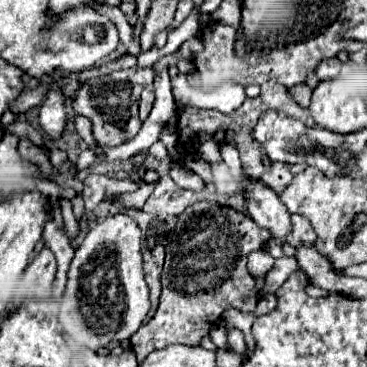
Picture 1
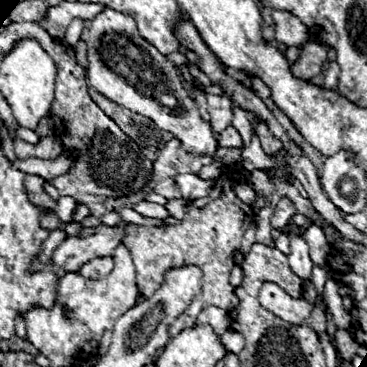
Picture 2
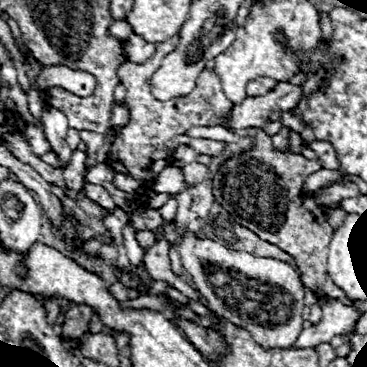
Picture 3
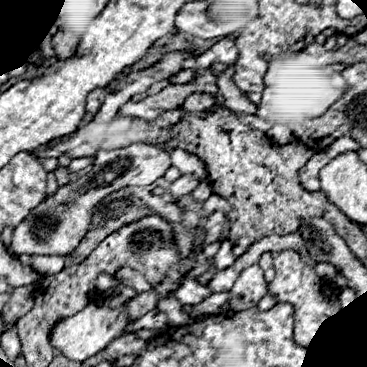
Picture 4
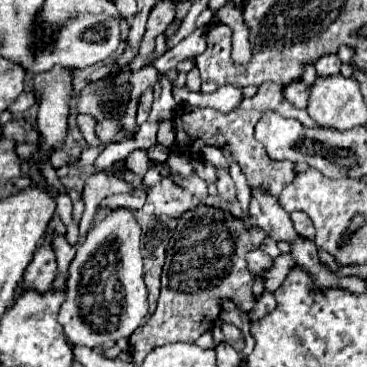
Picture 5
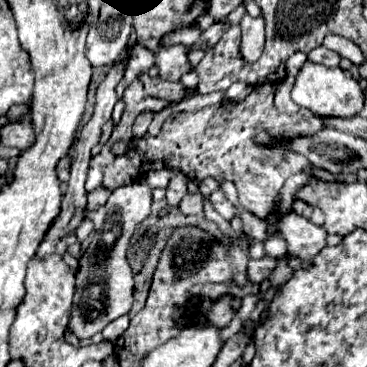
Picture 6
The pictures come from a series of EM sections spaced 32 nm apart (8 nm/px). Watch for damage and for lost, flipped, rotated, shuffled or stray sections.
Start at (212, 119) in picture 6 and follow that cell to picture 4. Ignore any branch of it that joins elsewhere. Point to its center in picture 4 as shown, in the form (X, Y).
(262, 182)

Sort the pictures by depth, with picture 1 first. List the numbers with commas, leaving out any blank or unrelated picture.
1, 5, 3, 2, 6, 4

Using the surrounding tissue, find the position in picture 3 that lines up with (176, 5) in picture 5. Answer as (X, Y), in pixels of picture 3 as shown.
(14, 127)

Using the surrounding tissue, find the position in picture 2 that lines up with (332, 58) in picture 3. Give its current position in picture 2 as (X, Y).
(14, 288)

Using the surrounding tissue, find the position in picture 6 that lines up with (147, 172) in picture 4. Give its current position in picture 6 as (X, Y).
(141, 207)

